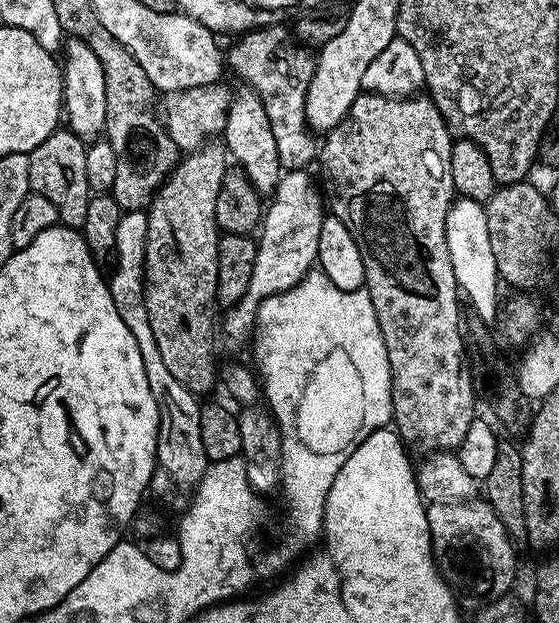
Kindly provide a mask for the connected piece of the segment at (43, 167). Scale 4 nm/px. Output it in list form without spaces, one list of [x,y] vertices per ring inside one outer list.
[[[67,127],[56,128],[33,152],[27,154],[31,192],[45,195],[45,199],[57,207],[60,225],[68,225],[77,230],[82,230],[85,211],[89,211],[93,196],[89,187],[89,174],[85,172],[86,154],[84,138],[78,137]]]

